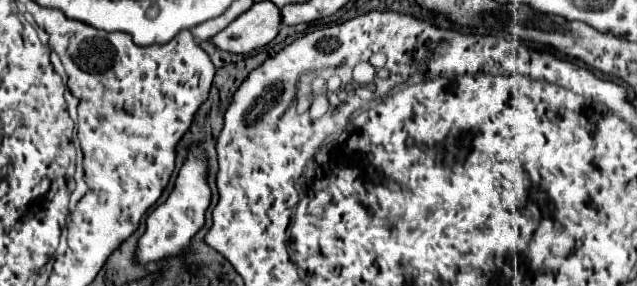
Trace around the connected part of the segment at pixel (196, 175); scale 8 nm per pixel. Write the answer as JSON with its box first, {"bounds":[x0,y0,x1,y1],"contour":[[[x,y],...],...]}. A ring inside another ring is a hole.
{"bounds":[137,146,211,264],"contour":[[[195,146],[189,150],[187,162],[181,166],[175,188],[169,198],[149,214],[147,230],[139,240],[137,260],[141,264],[147,264],[149,260],[161,260],[167,256],[183,254],[195,232],[199,232],[199,228],[205,224],[205,210],[209,202],[211,190],[207,186],[207,156],[201,146]]]}

